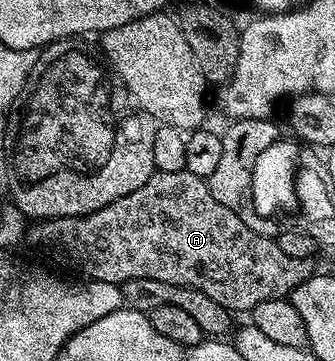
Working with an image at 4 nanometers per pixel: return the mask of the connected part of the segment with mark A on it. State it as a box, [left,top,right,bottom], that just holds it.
[26,170,314,313]

